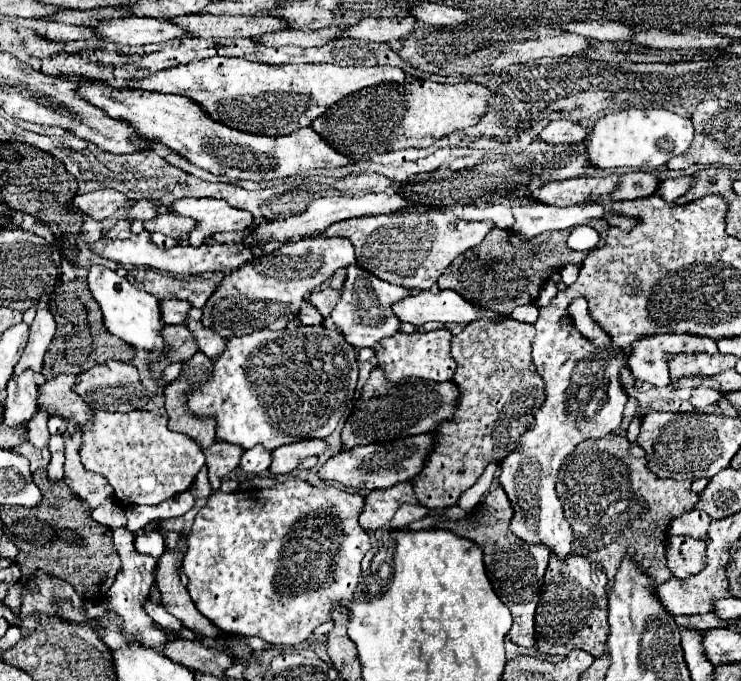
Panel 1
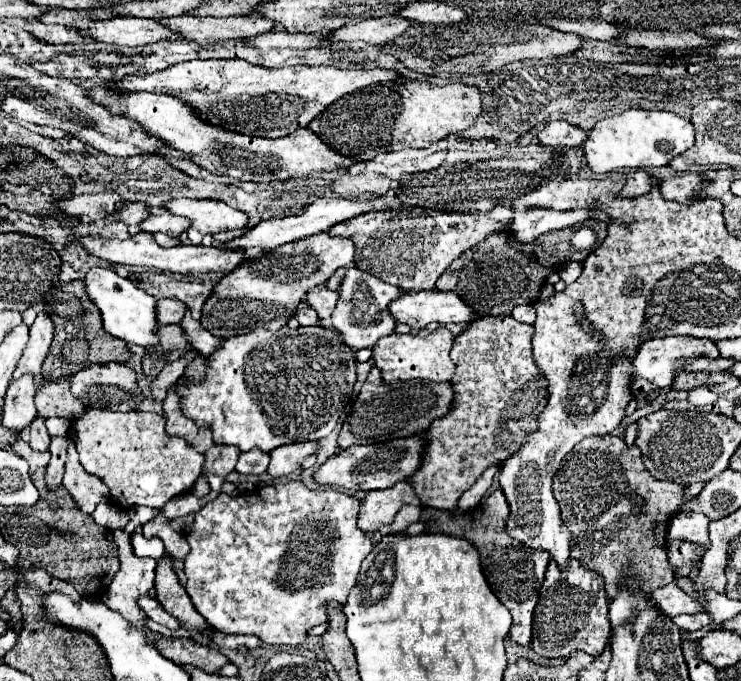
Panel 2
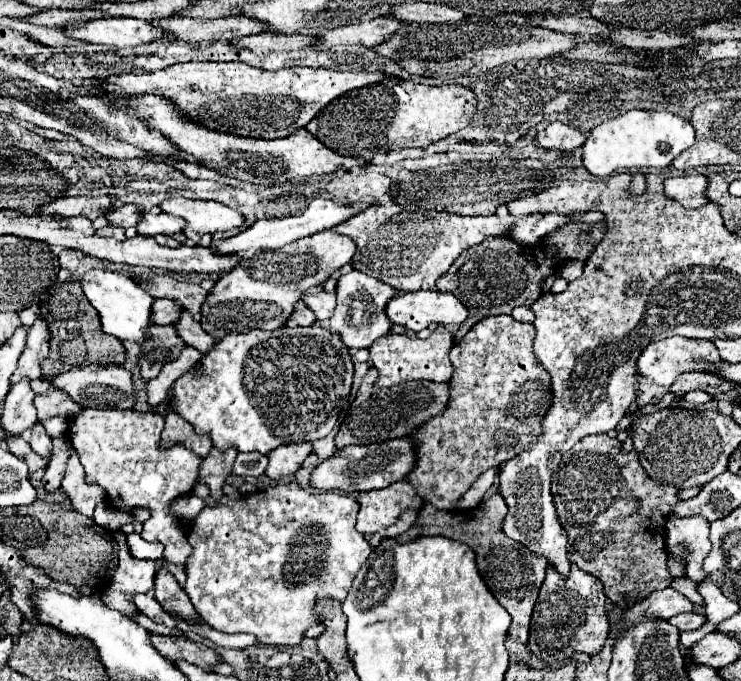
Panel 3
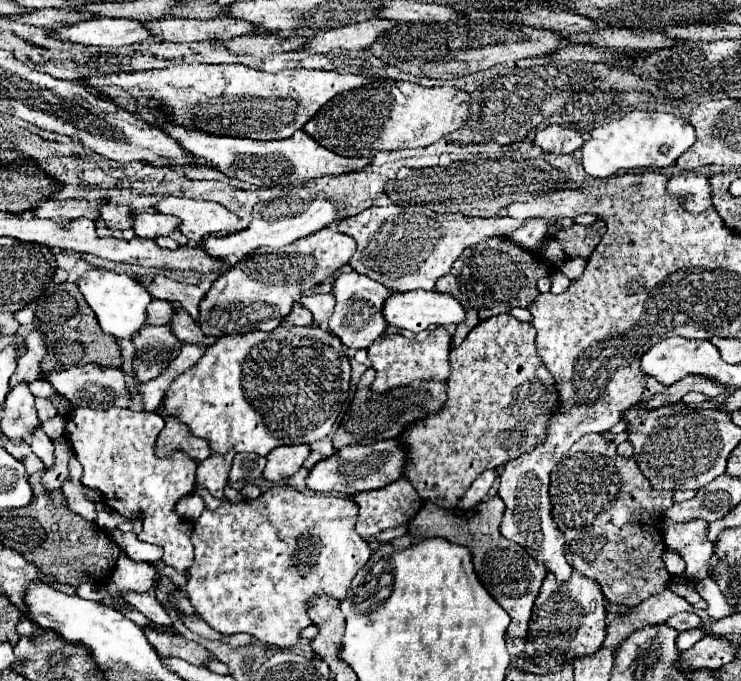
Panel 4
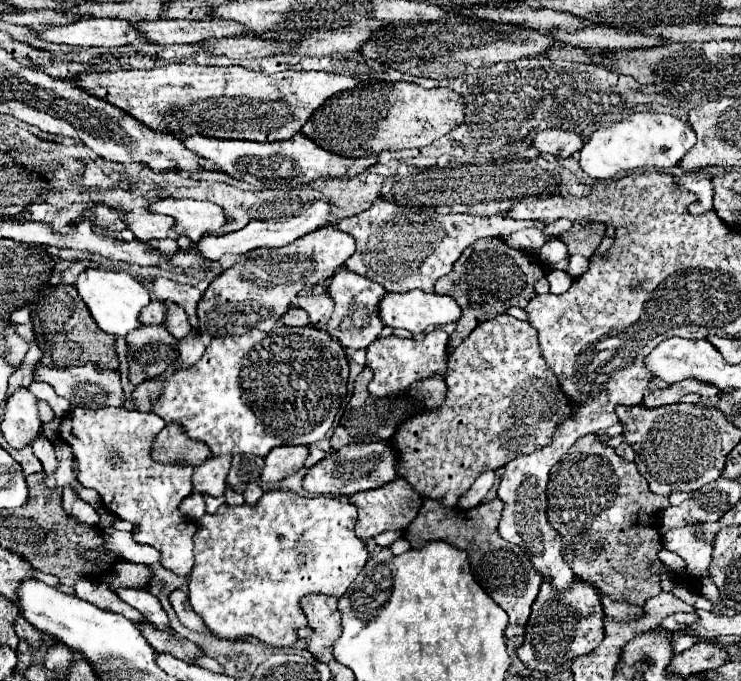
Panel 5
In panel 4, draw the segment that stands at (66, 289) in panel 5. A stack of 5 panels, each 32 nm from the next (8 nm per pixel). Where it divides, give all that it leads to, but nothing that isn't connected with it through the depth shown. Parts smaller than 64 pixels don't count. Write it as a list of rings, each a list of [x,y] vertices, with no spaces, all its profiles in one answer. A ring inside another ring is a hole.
[[[62,282],[46,288],[44,294],[36,300],[34,316],[36,316],[34,318],[36,326],[46,336],[46,346],[48,346],[46,358],[42,360],[40,368],[62,370],[74,364],[84,366],[90,362],[106,368],[120,368],[122,356],[116,338],[104,334],[102,328],[98,328],[98,322],[94,322],[94,312],[90,312],[90,306],[82,300],[82,294],[78,292],[78,284]]]

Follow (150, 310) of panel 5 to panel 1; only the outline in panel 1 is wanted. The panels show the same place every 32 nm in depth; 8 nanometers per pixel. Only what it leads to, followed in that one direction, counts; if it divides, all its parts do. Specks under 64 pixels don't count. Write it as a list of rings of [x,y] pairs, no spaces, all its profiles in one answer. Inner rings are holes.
[[[162,300],[160,316],[164,324],[182,324],[190,312],[190,304],[184,300]]]

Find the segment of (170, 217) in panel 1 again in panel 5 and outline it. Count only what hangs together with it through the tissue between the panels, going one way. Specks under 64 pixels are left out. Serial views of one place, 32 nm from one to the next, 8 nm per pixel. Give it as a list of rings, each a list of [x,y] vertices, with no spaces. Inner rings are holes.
[[[128,212],[122,216],[122,220],[126,222],[126,228],[132,230],[134,238],[142,240],[142,242],[168,238],[170,236],[170,224],[174,224],[174,220],[170,220],[170,216],[152,214],[152,212],[142,212],[142,214]]]

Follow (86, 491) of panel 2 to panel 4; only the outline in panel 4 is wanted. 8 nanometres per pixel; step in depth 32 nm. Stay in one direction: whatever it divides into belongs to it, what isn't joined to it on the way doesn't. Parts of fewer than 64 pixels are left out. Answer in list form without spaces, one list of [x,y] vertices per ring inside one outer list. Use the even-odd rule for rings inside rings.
[[[72,458],[70,460],[70,480],[64,482],[64,486],[62,486],[62,492],[66,496],[66,506],[70,508],[70,512],[82,516],[84,520],[96,522],[94,504],[90,500],[86,500],[86,496],[84,496],[86,490],[88,488],[84,484],[80,484],[80,466],[78,466],[78,460]]]

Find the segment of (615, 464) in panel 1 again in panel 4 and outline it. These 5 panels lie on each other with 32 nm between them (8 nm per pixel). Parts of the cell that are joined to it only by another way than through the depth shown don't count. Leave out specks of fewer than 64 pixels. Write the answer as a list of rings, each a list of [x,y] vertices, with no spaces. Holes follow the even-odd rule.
[[[586,434],[586,436],[582,436],[582,438],[568,450],[568,454],[562,458],[560,466],[558,466],[556,470],[550,470],[550,504],[554,504],[554,522],[556,522],[556,526],[560,528],[560,532],[564,534],[564,538],[566,538],[566,546],[564,546],[564,548],[566,548],[566,560],[568,560],[568,564],[570,564],[576,572],[580,572],[582,576],[600,582],[602,594],[604,594],[610,602],[618,602],[618,604],[626,604],[626,606],[638,606],[638,604],[642,604],[646,598],[662,592],[662,580],[666,580],[668,570],[666,570],[666,566],[664,566],[664,562],[662,562],[662,558],[660,558],[660,554],[664,552],[664,542],[662,542],[662,530],[660,530],[658,526],[662,524],[662,512],[666,512],[666,508],[672,506],[672,494],[674,494],[674,492],[654,492],[654,490],[650,488],[650,482],[642,476],[636,460],[634,460],[634,458],[622,458],[622,456],[618,456],[616,444],[612,444],[610,440],[606,440],[602,434]]]

